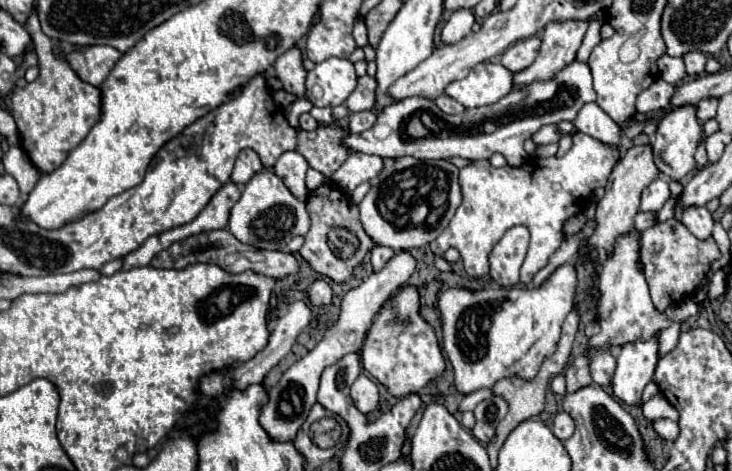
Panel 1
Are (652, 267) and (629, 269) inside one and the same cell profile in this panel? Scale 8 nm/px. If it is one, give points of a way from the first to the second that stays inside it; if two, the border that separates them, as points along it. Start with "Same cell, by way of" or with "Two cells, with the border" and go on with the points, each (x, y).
Two cells, with the border (643, 269), (649, 286), (650, 296), (657, 311), (665, 312), (679, 305), (685, 299), (691, 298)

